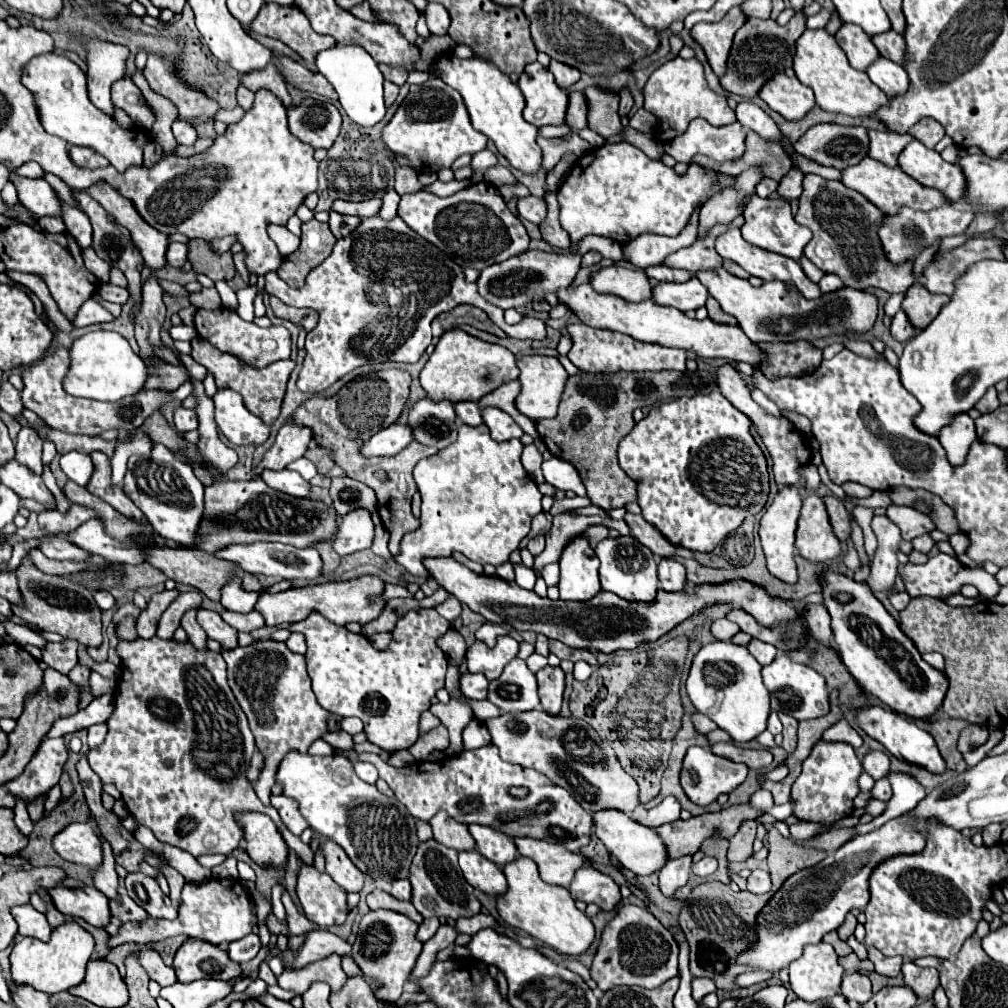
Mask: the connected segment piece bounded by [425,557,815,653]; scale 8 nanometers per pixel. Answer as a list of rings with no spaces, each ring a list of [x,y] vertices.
[[[441,557],[441,559],[427,559],[425,561],[427,571],[439,585],[443,585],[451,595],[455,595],[463,605],[473,609],[475,613],[483,615],[491,623],[499,625],[511,625],[517,631],[533,631],[543,633],[549,639],[563,641],[569,647],[577,649],[597,649],[601,653],[613,653],[617,649],[635,649],[641,643],[657,641],[661,635],[669,633],[673,627],[689,619],[693,613],[711,607],[711,605],[729,605],[733,609],[743,609],[749,615],[755,617],[757,623],[763,627],[773,627],[779,623],[803,623],[803,631],[807,631],[807,643],[805,651],[813,653],[815,645],[811,641],[809,627],[805,623],[805,617],[791,605],[791,601],[783,597],[773,597],[769,591],[761,585],[755,585],[745,579],[735,579],[727,583],[703,583],[691,589],[683,589],[677,593],[669,591],[657,591],[657,597],[651,603],[627,603],[627,599],[619,599],[617,595],[611,595],[609,591],[599,591],[593,599],[587,603],[575,603],[575,601],[563,601],[563,599],[549,599],[539,597],[535,591],[521,589],[515,581],[503,581],[499,577],[487,577],[477,575],[469,571],[465,565],[457,563],[453,557]]]

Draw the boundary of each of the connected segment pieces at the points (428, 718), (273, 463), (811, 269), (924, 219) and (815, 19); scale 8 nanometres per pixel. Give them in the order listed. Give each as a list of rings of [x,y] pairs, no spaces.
[[[425,711],[423,715],[421,715],[421,727],[419,727],[419,731],[421,731],[421,735],[419,737],[423,737],[423,735],[427,735],[431,729],[435,729],[439,725],[439,719],[431,713],[431,711]]]
[[[289,417],[285,421],[285,425],[279,429],[273,447],[263,455],[263,461],[257,467],[257,475],[263,469],[275,469],[275,471],[285,469],[291,461],[303,457],[311,439],[313,439],[313,431],[309,427],[297,425]]]
[[[801,257],[801,259],[799,259],[799,263],[801,263],[801,267],[803,267],[805,275],[807,275],[813,283],[817,283],[817,281],[823,277],[823,271],[821,271],[819,267],[815,267],[807,257]]]
[[[943,205],[935,211],[915,211],[911,207],[901,207],[895,215],[883,215],[883,221],[877,225],[877,235],[889,263],[911,263],[925,247],[933,245],[951,235],[961,235],[975,215],[971,211],[961,211],[951,205]]]
[[[822,8],[822,10],[816,15],[810,16],[806,21],[806,28],[818,29],[824,28],[829,22],[834,9]]]

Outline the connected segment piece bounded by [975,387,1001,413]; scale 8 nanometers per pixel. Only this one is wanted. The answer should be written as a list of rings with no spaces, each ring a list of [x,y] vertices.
[[[989,387],[987,393],[983,395],[983,399],[979,399],[979,403],[975,405],[975,409],[979,409],[981,413],[991,413],[991,411],[995,411],[999,405],[1001,405],[1001,403],[999,403],[999,399],[997,399],[995,387]]]

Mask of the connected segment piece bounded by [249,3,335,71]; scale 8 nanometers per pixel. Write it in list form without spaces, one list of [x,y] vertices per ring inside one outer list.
[[[263,3],[257,17],[251,21],[249,31],[283,41],[307,61],[307,67],[311,71],[317,71],[313,67],[315,55],[335,45],[335,39],[329,35],[315,33],[305,13],[295,5],[283,7],[277,3]]]

